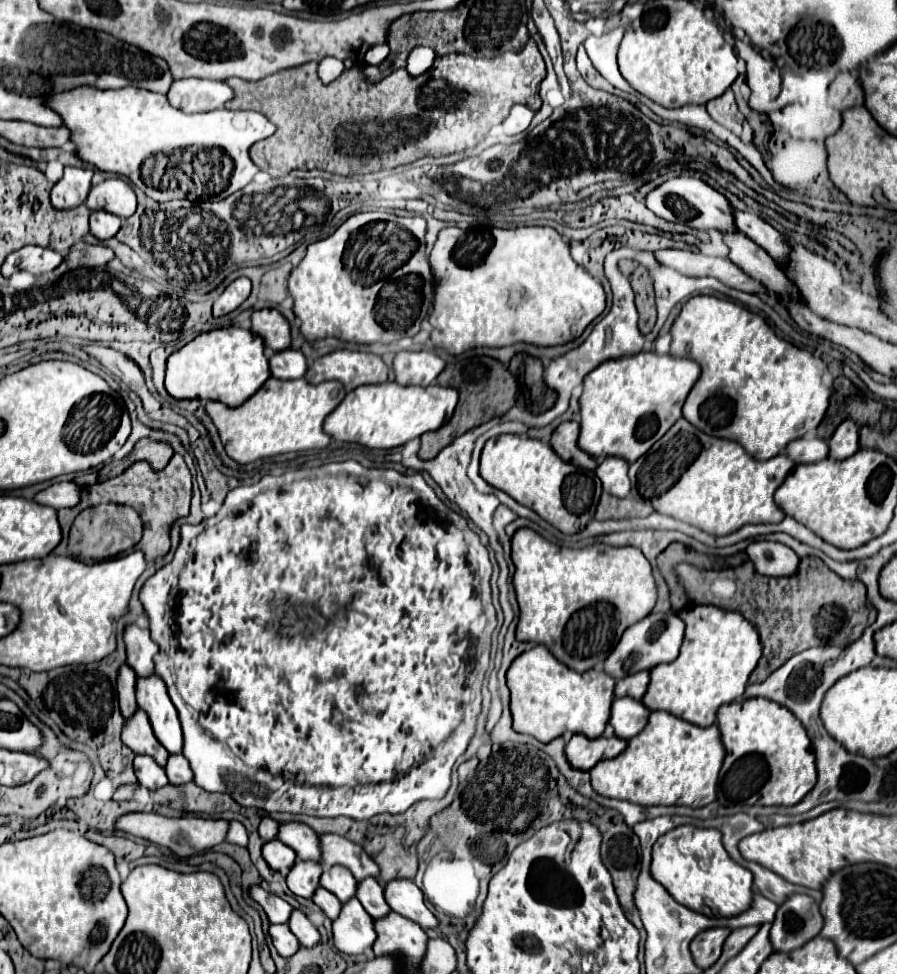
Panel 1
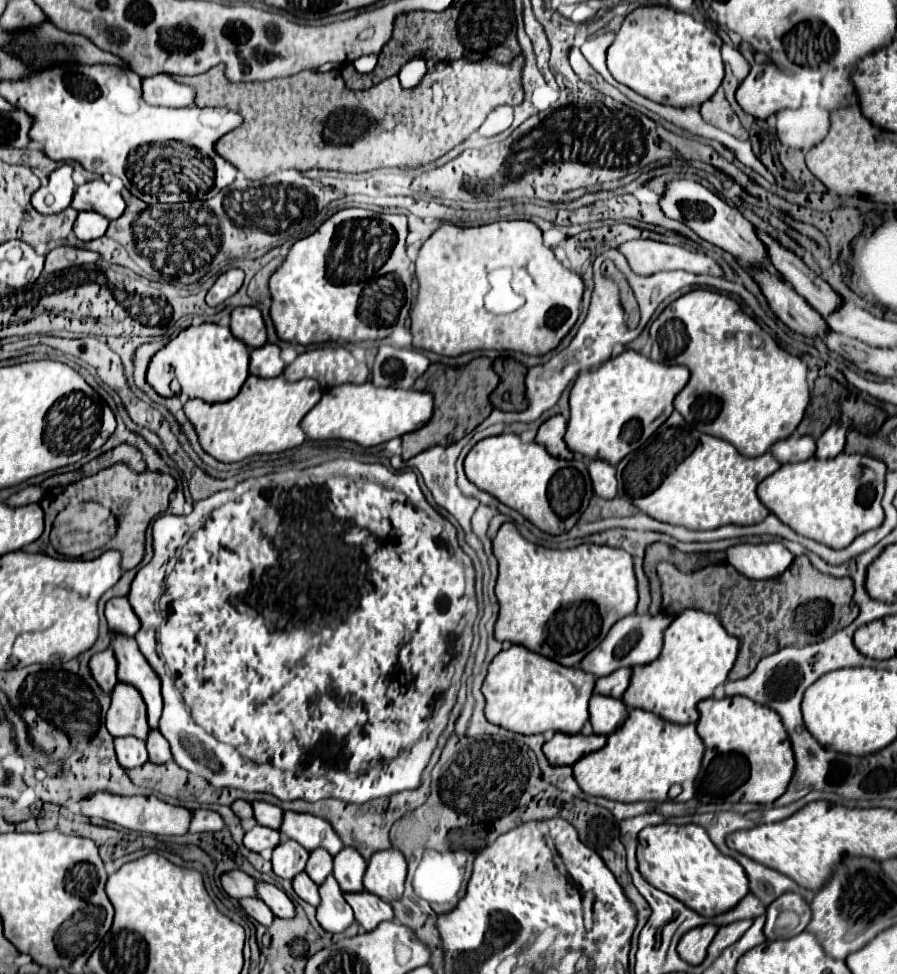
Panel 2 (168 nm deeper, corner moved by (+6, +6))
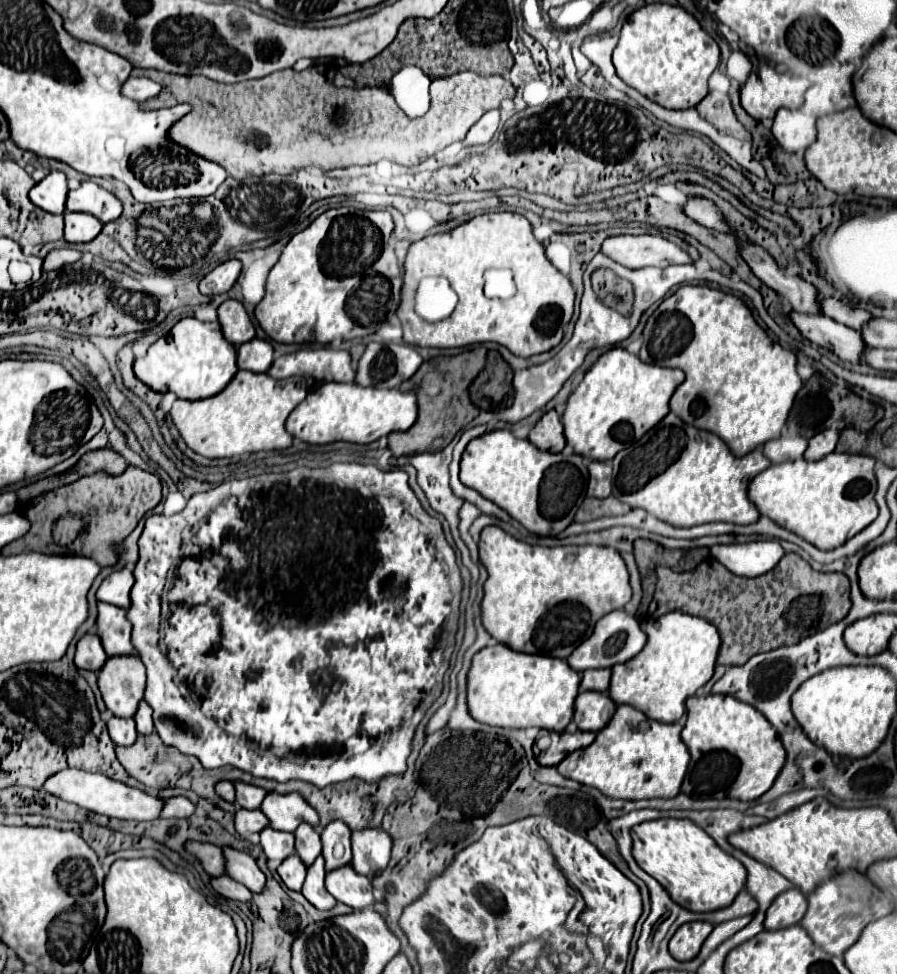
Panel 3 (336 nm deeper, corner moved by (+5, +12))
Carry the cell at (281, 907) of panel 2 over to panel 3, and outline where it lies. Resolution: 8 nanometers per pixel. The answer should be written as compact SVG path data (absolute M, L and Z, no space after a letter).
M222 847L222 853L226 857L226 873L234 881L242 883L252 893L260 893L264 889L266 875L258 869L256 861L248 853L232 849L232 847Z

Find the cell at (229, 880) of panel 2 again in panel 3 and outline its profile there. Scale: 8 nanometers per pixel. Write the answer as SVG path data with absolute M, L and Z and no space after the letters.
M186 841L186 843L184 843L184 849L186 849L188 853L192 853L192 855L200 861L200 865L204 867L204 871L206 871L208 875L218 877L218 875L226 873L226 871L224 871L224 857L222 857L220 847L216 847L216 845L212 845L212 843Z

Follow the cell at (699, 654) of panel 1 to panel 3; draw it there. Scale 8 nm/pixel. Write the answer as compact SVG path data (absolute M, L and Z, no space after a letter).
M680 611L644 621L640 627L646 633L646 645L638 657L612 667L608 695L612 701L618 701L618 705L626 703L654 721L676 723L686 713L684 701L714 675L720 647L718 629L710 625L710 621Z

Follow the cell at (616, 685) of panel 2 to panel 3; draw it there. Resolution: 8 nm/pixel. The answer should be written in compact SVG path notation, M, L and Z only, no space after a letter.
M588 669L582 673L580 691L600 691L606 693L610 685L610 669Z

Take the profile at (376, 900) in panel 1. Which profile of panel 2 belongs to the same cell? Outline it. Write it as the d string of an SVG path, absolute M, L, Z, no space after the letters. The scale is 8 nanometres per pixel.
M345 847L339 855L333 857L333 877L339 881L345 893L365 891L363 887L365 867L367 867L365 859L353 847Z

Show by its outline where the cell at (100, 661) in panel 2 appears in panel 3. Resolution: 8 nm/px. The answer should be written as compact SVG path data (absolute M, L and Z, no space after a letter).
M86 633L78 643L76 643L76 655L74 663L80 669L90 669L90 671L100 671L108 655L102 649L100 637L94 633Z

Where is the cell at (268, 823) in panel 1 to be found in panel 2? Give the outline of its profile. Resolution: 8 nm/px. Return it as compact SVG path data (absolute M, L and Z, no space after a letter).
M235 801L235 803L231 805L231 809L233 809L233 813L235 813L239 819L253 819L253 807L251 807L251 803L247 803L247 801Z

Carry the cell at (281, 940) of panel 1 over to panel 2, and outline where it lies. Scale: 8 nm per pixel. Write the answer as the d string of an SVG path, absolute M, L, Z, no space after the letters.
M241 899L239 903L241 903L241 907L243 907L253 919L257 919L261 925L265 925L265 927L271 927L271 925L273 925L275 915L273 915L273 911L271 911L261 899Z

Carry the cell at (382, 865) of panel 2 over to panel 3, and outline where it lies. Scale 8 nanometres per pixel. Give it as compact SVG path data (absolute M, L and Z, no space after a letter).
M384 829L352 831L352 867L372 879L390 861L392 839Z

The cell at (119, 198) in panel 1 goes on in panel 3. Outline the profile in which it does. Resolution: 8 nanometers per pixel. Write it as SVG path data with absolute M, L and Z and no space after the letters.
M84 181L78 189L68 193L65 212L90 213L102 223L110 223L120 217L122 203L92 181Z

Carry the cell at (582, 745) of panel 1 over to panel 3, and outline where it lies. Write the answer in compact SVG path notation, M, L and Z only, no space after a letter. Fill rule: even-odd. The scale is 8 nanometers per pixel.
M540 731L536 743L534 743L534 757L540 765L554 767L558 765L568 753L576 749L584 749L594 741L594 733L588 731L576 731L576 733L556 733L556 731ZM546 739L546 747L542 747L542 741Z

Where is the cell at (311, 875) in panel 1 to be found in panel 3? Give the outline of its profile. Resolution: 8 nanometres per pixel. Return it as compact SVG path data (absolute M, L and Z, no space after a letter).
M262 829L260 833L260 847L264 849L266 857L278 865L284 861L288 855L294 853L294 835L292 833L282 833L278 829Z

